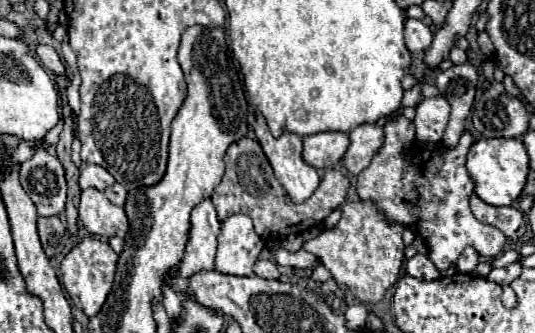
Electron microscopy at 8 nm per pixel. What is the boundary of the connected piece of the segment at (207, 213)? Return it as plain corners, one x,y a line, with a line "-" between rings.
203,200
191,212
191,232
189,232
187,252
179,270
181,278
191,278
201,270
213,270
219,230
221,224
217,220
213,202

